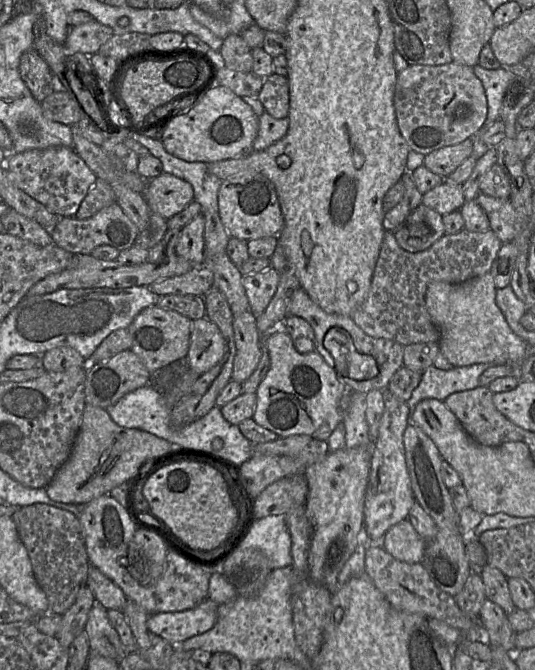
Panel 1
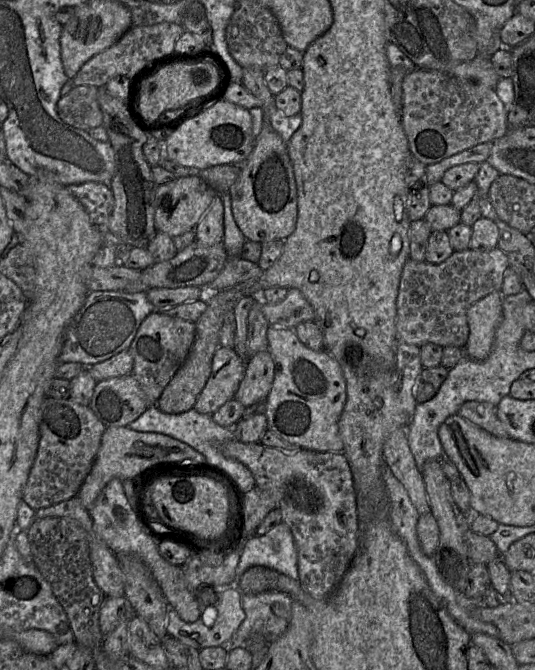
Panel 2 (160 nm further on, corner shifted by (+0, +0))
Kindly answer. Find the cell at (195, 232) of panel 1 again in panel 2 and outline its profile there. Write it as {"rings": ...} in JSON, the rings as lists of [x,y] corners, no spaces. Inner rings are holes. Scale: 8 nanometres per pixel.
{"rings":[[[218,195],[212,201],[209,209],[196,225],[195,242],[205,246],[223,243],[224,238],[224,207]]]}

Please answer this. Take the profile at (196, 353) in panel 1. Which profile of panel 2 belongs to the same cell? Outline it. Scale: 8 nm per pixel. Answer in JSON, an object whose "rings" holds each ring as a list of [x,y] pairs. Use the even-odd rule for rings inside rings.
{"rings":[[[219,346],[212,360],[211,375],[197,398],[195,410],[213,415],[221,406],[234,399],[245,375],[245,362],[233,348]]]}

